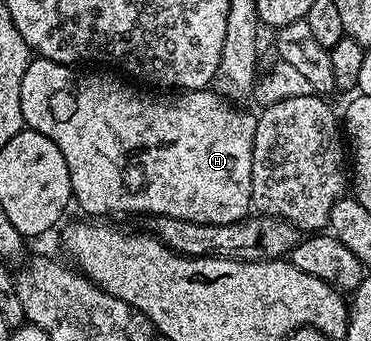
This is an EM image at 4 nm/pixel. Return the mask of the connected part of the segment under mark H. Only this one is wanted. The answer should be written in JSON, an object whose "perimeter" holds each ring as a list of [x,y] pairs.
{"perimeter":[[[35,57],[24,72],[24,80],[20,84],[20,108],[22,121],[29,129],[48,136],[60,148],[64,156],[64,164],[68,164],[70,177],[70,193],[73,201],[86,216],[114,216],[110,214],[163,214],[169,218],[179,218],[199,224],[232,224],[247,217],[252,210],[250,197],[250,181],[252,180],[252,156],[254,155],[254,123],[255,115],[245,114],[237,110],[221,93],[213,89],[184,90],[181,92],[154,92],[158,94],[141,94],[138,90],[130,90],[129,81],[121,82],[118,78],[109,78],[106,74],[81,74],[81,69],[65,62],[53,62],[50,58]]]}

